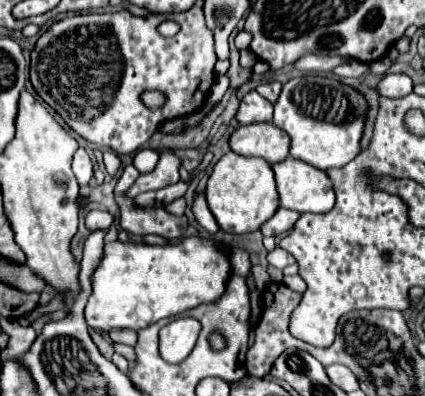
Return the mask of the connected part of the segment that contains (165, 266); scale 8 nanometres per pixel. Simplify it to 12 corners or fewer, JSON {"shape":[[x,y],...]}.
{"shape":[[213,237],[105,243],[87,325],[141,331],[217,301]]}

